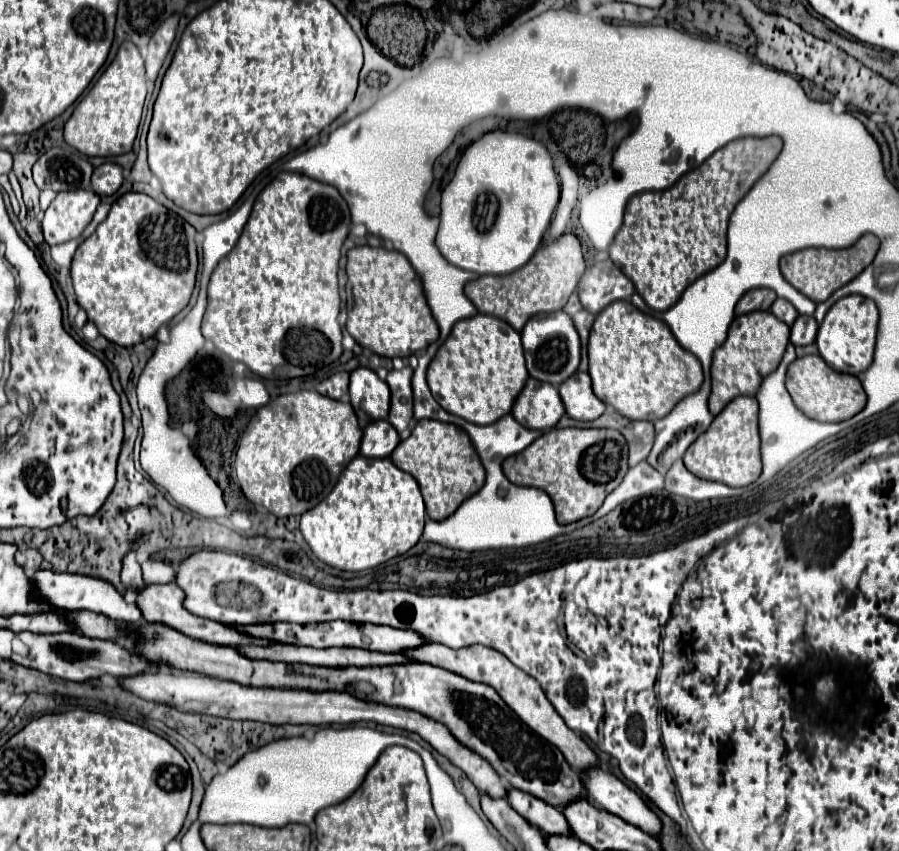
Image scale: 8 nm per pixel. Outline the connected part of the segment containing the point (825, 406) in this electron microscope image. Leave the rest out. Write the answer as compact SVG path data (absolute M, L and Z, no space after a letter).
M803 356L791 362L787 370L787 392L805 416L819 422L843 422L865 406L865 392L859 378L831 370L821 356Z

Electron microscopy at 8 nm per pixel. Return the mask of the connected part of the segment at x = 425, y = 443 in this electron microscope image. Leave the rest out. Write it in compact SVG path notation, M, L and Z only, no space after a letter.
M421 420L411 430L407 440L401 440L393 450L391 460L397 468L409 472L425 498L427 516L431 520L445 520L451 516L463 500L473 496L485 484L485 470L479 466L479 456L473 450L473 444L467 432L455 424L439 420Z

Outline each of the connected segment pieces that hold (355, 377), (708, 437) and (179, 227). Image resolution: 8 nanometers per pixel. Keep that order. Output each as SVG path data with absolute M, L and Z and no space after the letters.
M357 368L349 380L351 406L359 420L373 422L387 418L389 412L389 386L369 368Z
M735 398L731 400L711 422L705 434L701 434L685 452L683 464L691 474L703 480L723 482L727 486L749 486L761 474L759 458L759 430L757 430L757 400Z
M127 192L123 194L109 210L107 218L97 226L95 234L91 234L75 252L73 256L73 266L71 266L71 278L73 278L73 288L75 288L75 294L77 294L77 302L79 306L87 312L89 320L99 328L99 332L119 344L119 346L125 346L125 348L131 348L135 346L137 342L143 342L151 336L155 336L155 332L159 330L159 326L167 324L169 320L173 320L173 316L177 316L187 304L189 304L189 298L191 298L191 292L193 292L193 286L195 286L195 276L197 276L197 248L195 248L195 228L191 224L187 224L181 216L177 216L175 212L167 210L165 206L161 206L159 202L155 202L151 196L147 194L137 194L137 192Z

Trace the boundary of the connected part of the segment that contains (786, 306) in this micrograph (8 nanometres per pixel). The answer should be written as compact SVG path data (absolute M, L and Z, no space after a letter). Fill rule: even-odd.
M777 298L777 300L773 302L771 312L773 312L781 322L785 322L787 326L791 326L791 324L795 322L795 318L797 318L797 310L793 308L793 304L789 304L789 302L783 300L783 298Z

